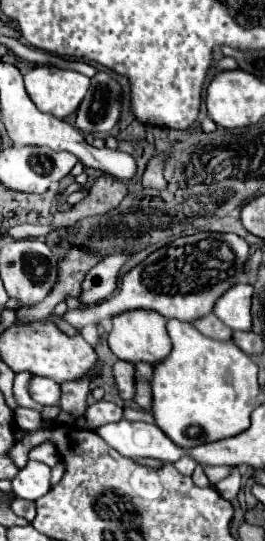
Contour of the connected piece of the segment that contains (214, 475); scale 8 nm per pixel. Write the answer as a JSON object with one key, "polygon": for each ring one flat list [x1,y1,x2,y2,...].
{"polygon":[[228,465,226,467,204,467,204,471,206,471,210,483,218,483,232,473,232,467,228,467]]}

